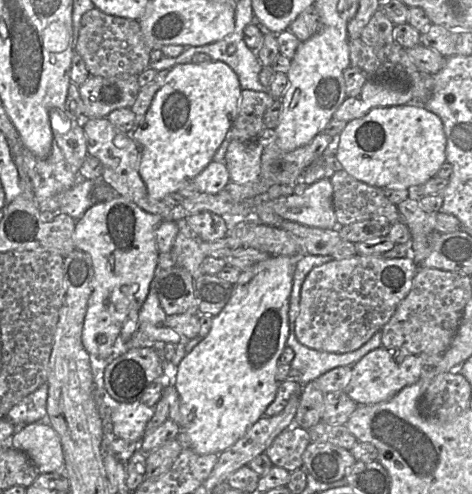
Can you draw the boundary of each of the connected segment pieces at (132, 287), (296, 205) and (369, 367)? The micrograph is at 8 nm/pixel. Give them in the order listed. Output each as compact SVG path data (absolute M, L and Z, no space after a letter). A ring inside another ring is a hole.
M120 195L104 202L93 203L76 221L73 232L75 248L88 253L92 259L93 277L92 292L88 300L82 330L82 344L91 359L94 377L94 367L104 368L113 354L115 342L121 340L120 331L127 318L138 320L139 310L144 303L155 276L158 263L158 249L155 240L155 229L163 219L150 214L129 199ZM128 286L128 295L124 295L120 288Z
M321 179L307 187L300 196L292 194L274 200L266 200L266 204L284 220L321 229L336 229L338 222L333 206L333 186L331 179Z
M384 347L376 348L352 365L351 379L343 390L358 406L386 402L404 387L416 383L424 371L419 357Z

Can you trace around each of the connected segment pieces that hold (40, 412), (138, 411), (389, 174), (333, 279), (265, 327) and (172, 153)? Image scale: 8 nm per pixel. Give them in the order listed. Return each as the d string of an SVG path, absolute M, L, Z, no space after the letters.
M46 382L9 410L6 417L15 425L15 432L27 424L47 421L47 398Z
M140 400L120 402L111 415L113 435L127 441L141 441L146 424L154 413L155 407L149 407Z
M415 101L407 105L378 107L369 111L362 118L348 122L339 136L336 151L338 165L349 175L367 185L389 188L408 189L420 187L434 178L446 160L446 135L441 118Z
M355 255L348 259L335 260L322 264L313 268L306 277L302 289L300 298L300 311L296 319L295 334L297 340L304 346L317 350L330 353L349 353L362 347L370 338L380 331L382 327L391 319L395 313L400 302L408 295L412 287L412 281L417 274L417 264L414 262L411 256L400 259L386 259L381 255Z
M270 256L241 271L227 304L213 317L208 334L184 356L174 371L174 385L180 399L194 413L193 420L181 430L188 436L189 447L195 453L219 454L231 447L275 399L279 386L275 375L289 336L289 300L296 262L296 257Z
M209 61L200 64L177 64L170 69L164 85L156 93L145 119L134 133L140 148L138 173L149 196L161 201L166 195L178 192L213 160L238 116L241 86L237 74L226 63Z

